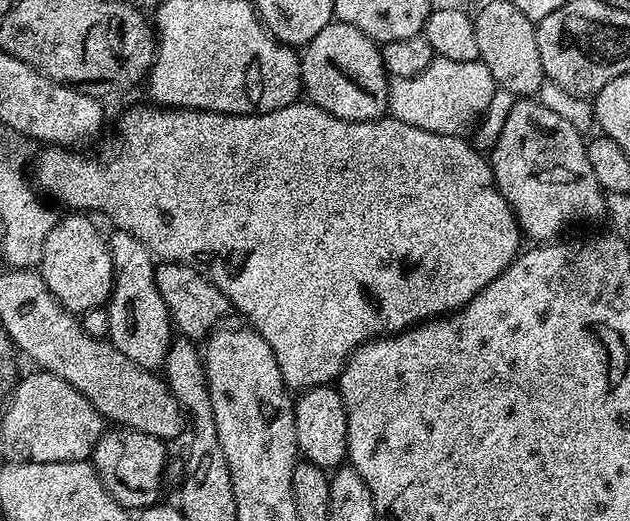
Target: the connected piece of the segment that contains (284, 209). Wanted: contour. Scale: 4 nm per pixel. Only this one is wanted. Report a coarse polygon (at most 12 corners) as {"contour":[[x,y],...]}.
{"contour":[[133,107],[31,179],[203,273],[300,393],[522,254],[392,117]]}

